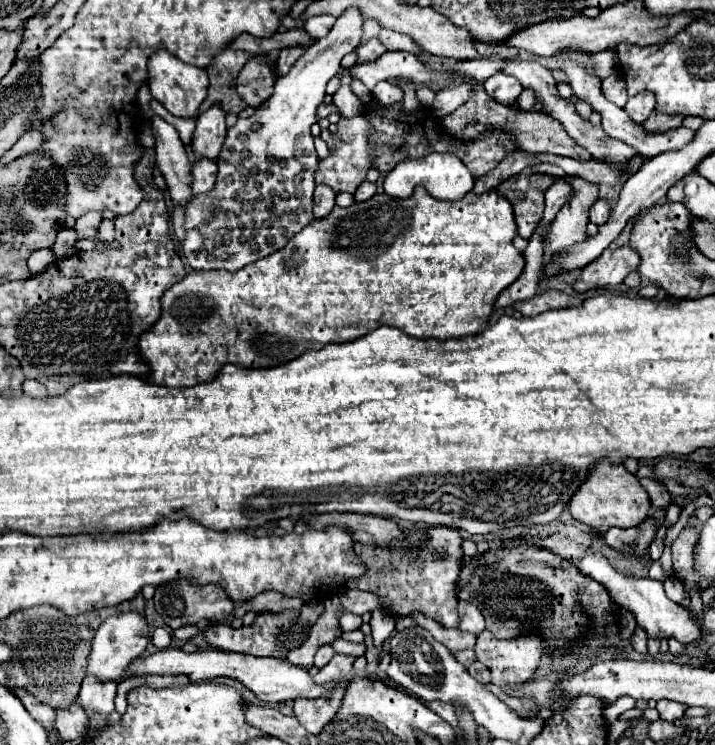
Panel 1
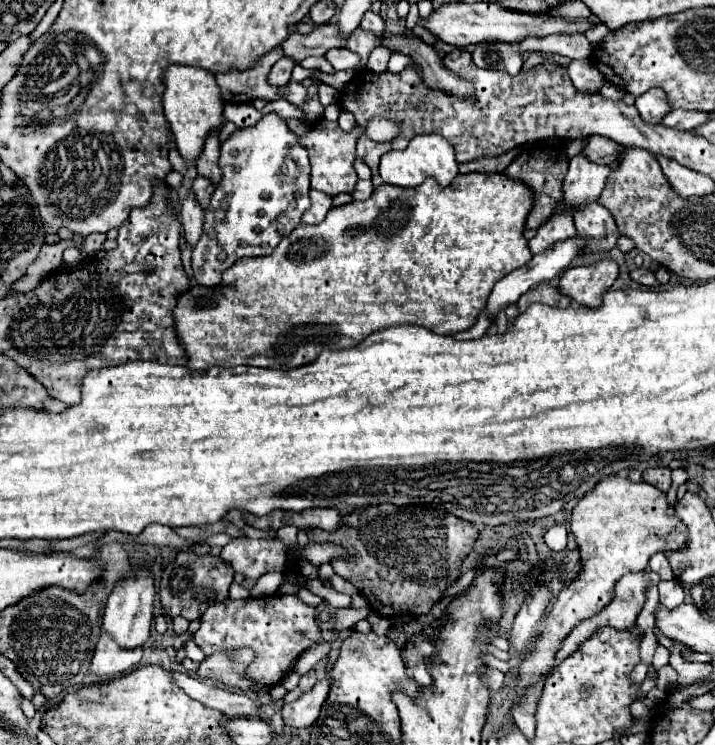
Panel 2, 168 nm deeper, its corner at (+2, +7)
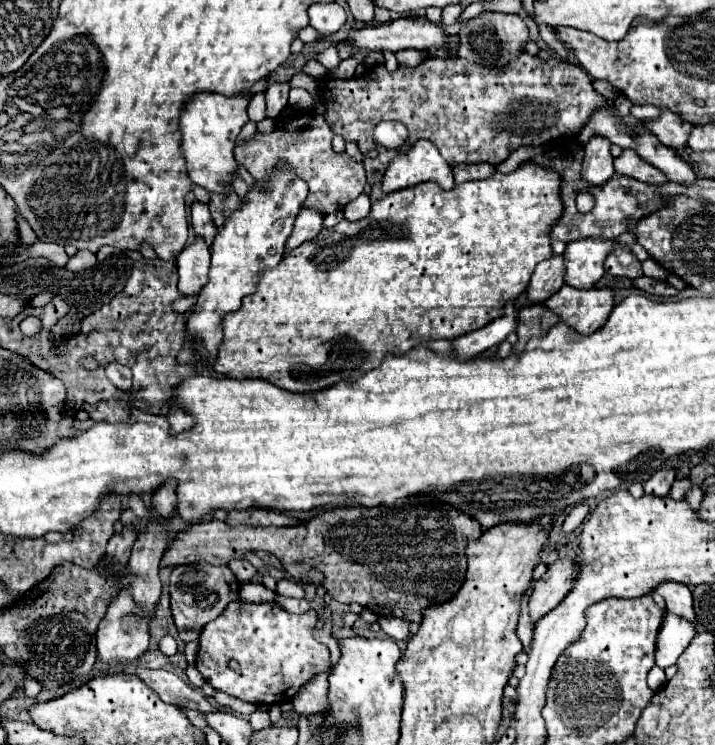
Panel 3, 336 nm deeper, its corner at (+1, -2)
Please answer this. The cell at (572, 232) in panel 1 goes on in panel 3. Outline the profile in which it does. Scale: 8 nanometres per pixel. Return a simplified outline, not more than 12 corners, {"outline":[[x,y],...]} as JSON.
{"outline":[[594,136],[584,146],[582,178],[604,184],[614,174],[610,140]]}

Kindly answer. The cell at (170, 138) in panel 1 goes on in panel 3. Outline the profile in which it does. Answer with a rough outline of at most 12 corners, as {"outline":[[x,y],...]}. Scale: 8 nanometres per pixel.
{"outline":[[194,240],[176,260],[178,290],[198,296],[208,282],[210,248]]}

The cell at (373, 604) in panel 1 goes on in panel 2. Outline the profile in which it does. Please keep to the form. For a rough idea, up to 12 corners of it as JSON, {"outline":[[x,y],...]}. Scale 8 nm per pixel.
{"outline":[[339,575],[329,579],[331,587],[345,595],[357,595],[357,587]]}

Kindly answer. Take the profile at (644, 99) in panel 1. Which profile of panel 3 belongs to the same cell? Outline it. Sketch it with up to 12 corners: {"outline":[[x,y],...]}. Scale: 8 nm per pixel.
{"outline":[[666,110],[648,120],[658,140],[674,150],[688,148],[692,124]]}

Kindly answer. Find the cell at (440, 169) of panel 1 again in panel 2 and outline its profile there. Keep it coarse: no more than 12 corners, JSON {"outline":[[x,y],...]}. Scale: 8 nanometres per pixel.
{"outline":[[417,135],[407,149],[381,157],[385,183],[441,187],[459,175],[453,147]]}

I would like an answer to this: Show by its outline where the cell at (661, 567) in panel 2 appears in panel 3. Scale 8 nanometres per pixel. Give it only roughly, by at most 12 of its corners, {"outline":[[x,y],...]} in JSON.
{"outline":[[678,582],[660,584],[666,612],[696,626],[692,592]]}

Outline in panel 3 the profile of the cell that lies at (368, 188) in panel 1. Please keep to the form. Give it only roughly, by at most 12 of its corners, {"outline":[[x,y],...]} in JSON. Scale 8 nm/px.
{"outline":[[360,194],[344,208],[344,218],[354,222],[370,214],[370,198]]}

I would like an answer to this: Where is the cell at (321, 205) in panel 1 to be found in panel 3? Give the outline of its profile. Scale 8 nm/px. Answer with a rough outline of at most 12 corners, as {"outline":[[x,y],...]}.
{"outline":[[302,208],[286,240],[284,256],[292,248],[316,238],[324,216]]}

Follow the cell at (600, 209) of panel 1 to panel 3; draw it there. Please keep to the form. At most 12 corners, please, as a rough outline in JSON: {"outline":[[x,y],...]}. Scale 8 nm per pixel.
{"outline":[[584,238],[564,250],[564,284],[594,288],[614,246],[632,246],[618,240]]}

